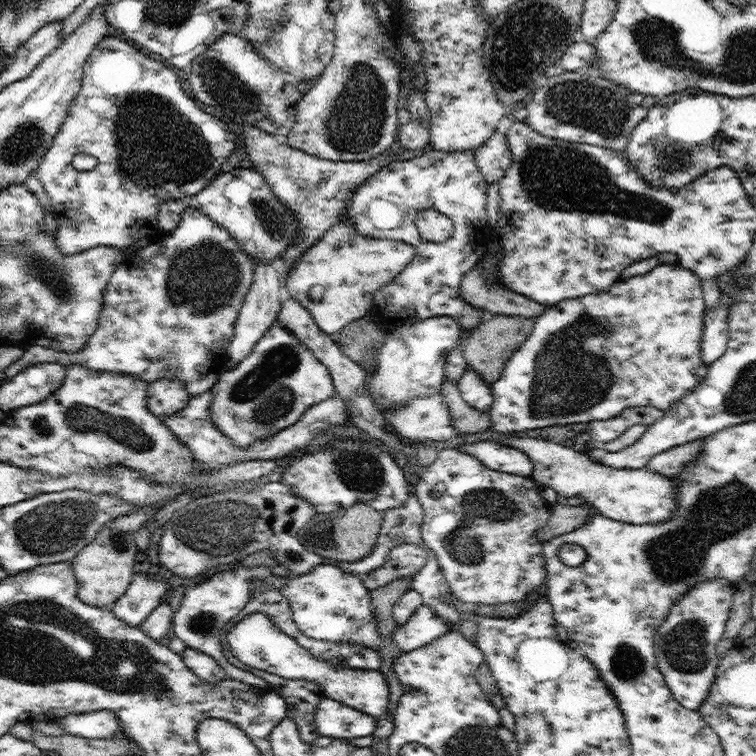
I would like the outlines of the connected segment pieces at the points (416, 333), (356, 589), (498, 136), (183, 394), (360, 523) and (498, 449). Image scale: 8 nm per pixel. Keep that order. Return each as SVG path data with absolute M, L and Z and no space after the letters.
M439 315L426 320L417 321L412 326L398 326L393 330L386 331L384 344L379 348L377 354L379 364L374 372L370 373L365 390L371 394L372 400L379 405L382 410L387 408L395 408L395 406L403 406L408 404L413 398L424 398L429 394L438 394L441 392L444 378L444 365L448 353L464 340L461 340L463 328L460 321L448 317L447 315Z
M325 562L315 566L308 574L290 576L287 585L278 591L288 599L293 610L293 620L297 628L306 636L342 644L344 642L355 642L376 651L381 649L383 642L377 629L377 618L370 591L353 572L344 572L339 566Z
M496 130L480 148L474 150L478 170L488 185L499 183L510 168L512 155L505 136Z
M166 376L151 382L147 390L147 407L158 419L182 410L189 401L185 386L177 378Z
M358 503L347 509L314 515L298 531L299 541L309 550L325 559L356 562L368 556L375 545L383 523L384 514L368 503Z
M479 441L476 443L460 445L460 452L466 452L482 461L484 466L492 470L499 470L523 477L533 475L533 462L516 447L505 445L496 441Z

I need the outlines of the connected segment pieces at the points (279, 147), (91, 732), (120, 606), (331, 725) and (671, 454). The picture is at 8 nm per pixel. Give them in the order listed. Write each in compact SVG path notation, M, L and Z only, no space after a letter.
M242 124L244 138L241 139L250 155L249 165L260 171L260 176L266 179L266 184L274 192L278 200L292 212L301 226L300 237L296 245L288 247L280 258L288 266L287 274L293 264L306 254L316 242L326 234L325 232L337 223L346 214L350 206L350 197L358 186L362 186L366 179L378 174L380 169L389 165L390 161L396 160L396 156L390 156L387 151L368 161L332 161L306 154L297 148L281 144L274 139L274 135L260 130L250 124Z
M95 710L86 714L68 714L56 720L66 735L88 739L110 739L120 728L120 722L113 710Z
M139 572L128 585L126 592L110 605L110 610L128 626L140 626L167 599L168 583Z
M327 697L320 701L315 712L315 727L322 736L362 738L373 735L376 726L378 726L376 719L372 719L365 712Z
M705 438L678 444L653 457L645 467L652 472L663 474L663 476L680 475L684 465L688 465L690 461L696 460L702 454L702 445L705 446Z

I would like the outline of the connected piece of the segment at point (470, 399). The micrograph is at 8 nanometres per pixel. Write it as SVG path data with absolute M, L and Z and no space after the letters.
M467 365L462 378L457 382L457 387L461 397L472 408L480 412L489 412L494 400L491 387L471 366Z

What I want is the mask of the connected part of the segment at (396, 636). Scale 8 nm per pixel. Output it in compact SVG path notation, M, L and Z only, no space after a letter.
M419 606L412 616L403 624L398 625L393 634L393 644L402 653L410 653L422 648L443 634L453 630L453 624L445 621L430 606Z

